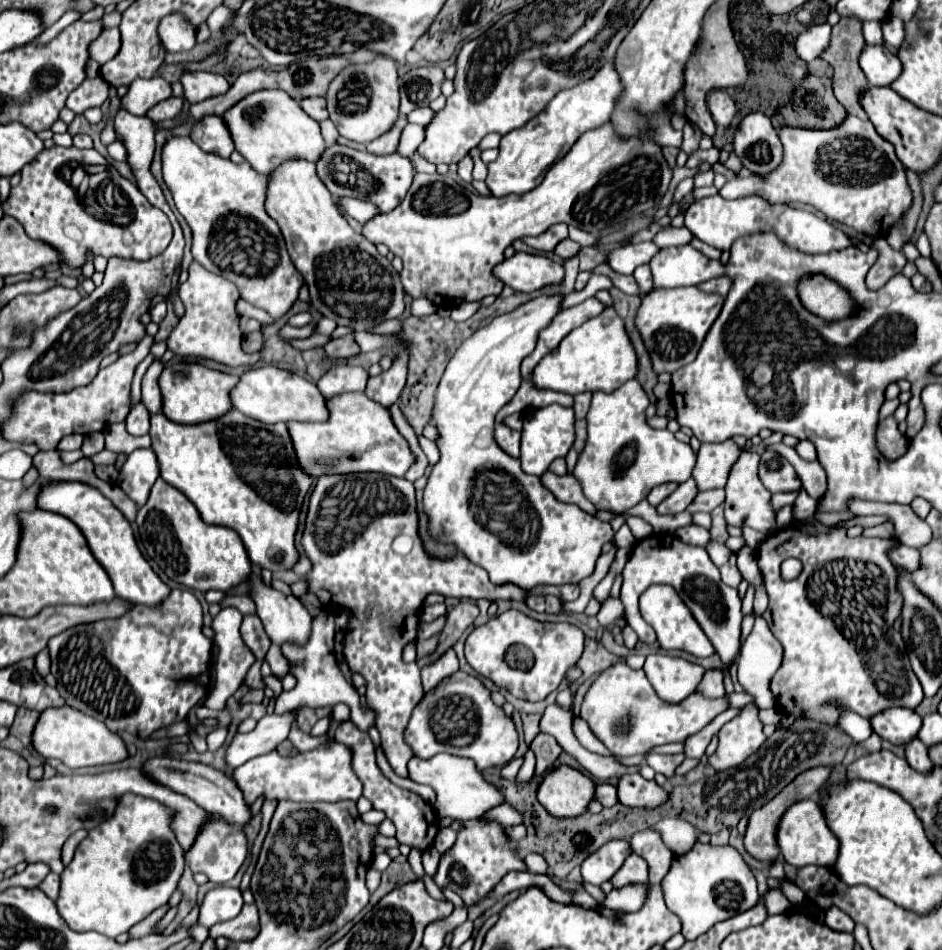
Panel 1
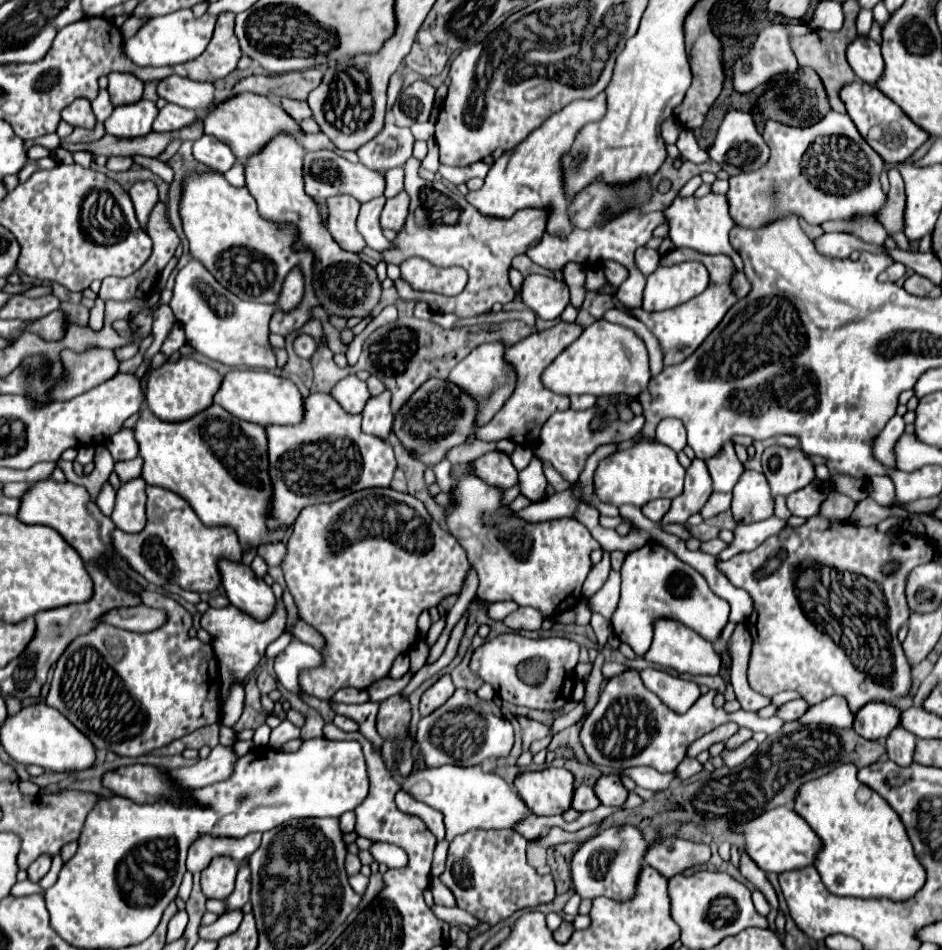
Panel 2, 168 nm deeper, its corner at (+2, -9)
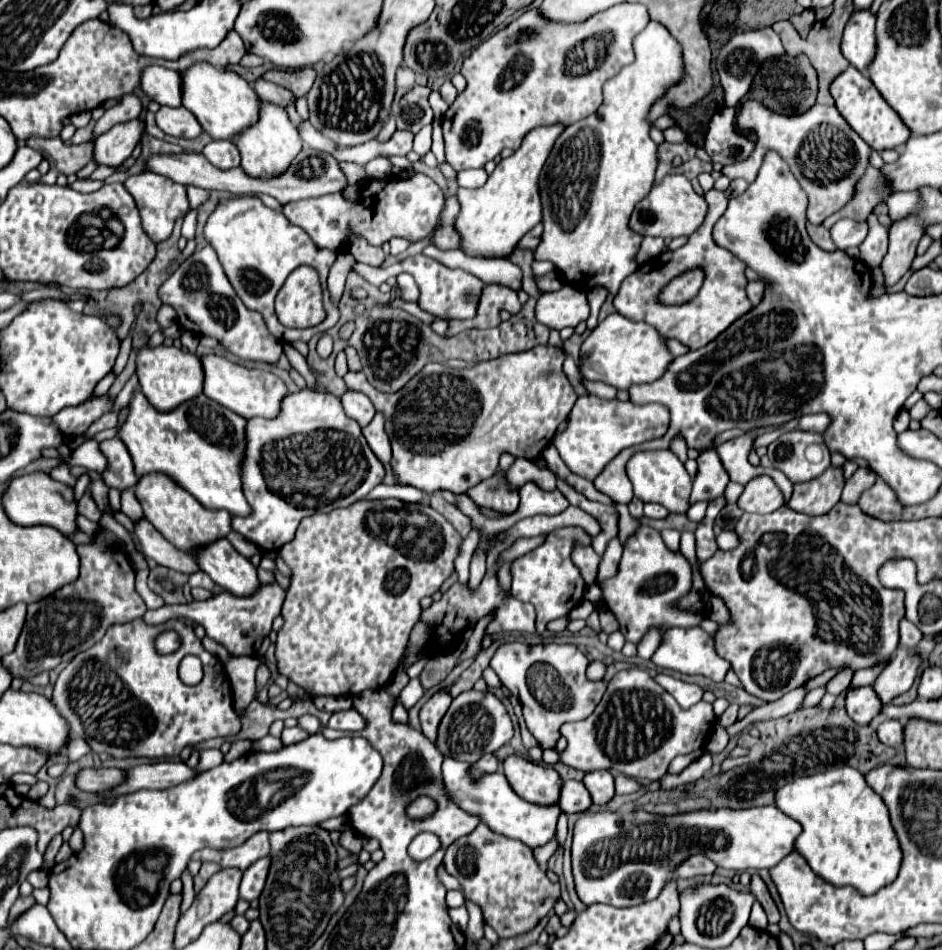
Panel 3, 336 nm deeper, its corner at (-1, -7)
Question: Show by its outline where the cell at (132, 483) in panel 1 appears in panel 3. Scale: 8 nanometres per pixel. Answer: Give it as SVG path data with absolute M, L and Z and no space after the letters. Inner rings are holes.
M147 519L135 523L135 535L141 541L143 555L153 559L157 565L183 575L193 575L201 571L197 561L191 559L191 555L183 555L181 551L175 551L175 547L171 547L171 543L167 543L167 539L163 539L163 535L159 535L159 531L155 531L155 527Z

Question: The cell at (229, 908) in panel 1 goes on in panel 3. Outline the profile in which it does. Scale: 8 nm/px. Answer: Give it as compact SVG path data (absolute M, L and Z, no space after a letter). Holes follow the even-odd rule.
M263 857L259 861L255 861L245 873L243 873L243 881L241 881L241 899L245 901L253 901L261 895L263 885L267 881L267 871L271 867L271 857Z

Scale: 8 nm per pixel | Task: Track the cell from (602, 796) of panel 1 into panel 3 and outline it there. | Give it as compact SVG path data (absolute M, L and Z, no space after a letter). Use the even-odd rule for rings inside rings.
M563 781L561 793L559 793L559 809L563 813L583 813L591 807L589 791L581 781Z

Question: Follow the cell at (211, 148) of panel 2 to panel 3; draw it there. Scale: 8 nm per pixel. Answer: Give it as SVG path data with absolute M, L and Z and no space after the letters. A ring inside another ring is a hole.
M211 141L209 145L205 145L203 155L209 163L213 163L219 169L239 167L239 151L231 141Z

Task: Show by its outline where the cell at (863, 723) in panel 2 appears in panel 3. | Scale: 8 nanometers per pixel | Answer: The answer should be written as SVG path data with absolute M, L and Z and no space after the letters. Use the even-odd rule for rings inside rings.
M853 687L845 695L845 709L849 717L859 725L869 725L875 715L881 711L881 701L875 695L873 687Z

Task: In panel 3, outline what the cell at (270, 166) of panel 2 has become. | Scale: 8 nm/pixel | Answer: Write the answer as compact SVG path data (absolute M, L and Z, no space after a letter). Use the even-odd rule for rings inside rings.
M261 103L259 107L259 123L253 123L247 127L247 131L241 131L231 143L241 153L241 167L253 175L253 177L275 177L283 169L291 165L291 161L301 151L301 137L295 129L295 125L289 121L283 107L275 107L273 103Z

